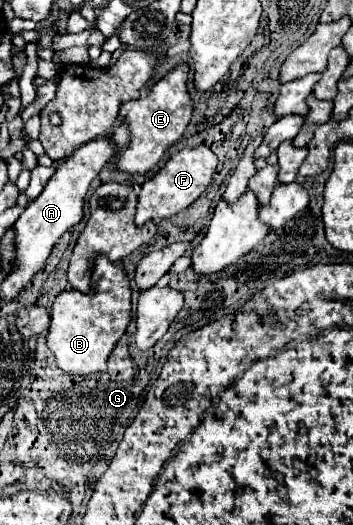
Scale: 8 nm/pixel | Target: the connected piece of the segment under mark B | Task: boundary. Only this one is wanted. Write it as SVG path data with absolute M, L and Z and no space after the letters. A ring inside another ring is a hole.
M96 257L94 267L94 285L88 295L72 289L64 291L56 297L50 317L50 331L48 331L48 347L52 349L56 363L66 373L88 375L96 371L106 371L106 361L126 333L128 323L132 321L132 289L122 265L112 263L108 257Z

